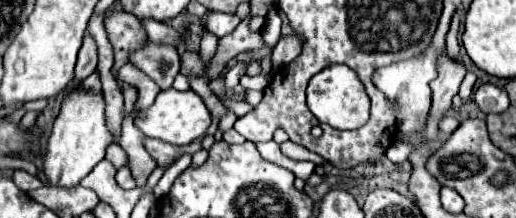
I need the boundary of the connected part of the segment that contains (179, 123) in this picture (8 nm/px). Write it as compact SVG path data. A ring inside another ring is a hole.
M166 89L160 91L154 105L146 111L138 113L138 121L134 123L146 137L154 137L160 141L166 141L170 145L188 145L194 139L200 139L206 135L206 129L210 127L210 113L200 99L198 93L192 89L188 91L176 91L176 89Z

